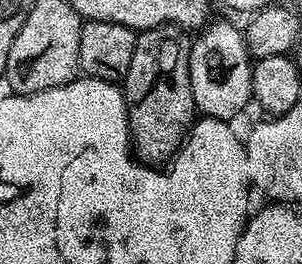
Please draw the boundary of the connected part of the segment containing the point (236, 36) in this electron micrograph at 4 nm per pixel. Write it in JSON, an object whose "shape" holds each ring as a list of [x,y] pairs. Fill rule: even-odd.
{"shape":[[[224,21],[205,28],[193,40],[188,66],[190,67],[190,87],[197,114],[231,122],[232,117],[238,116],[247,107],[248,101],[250,105],[253,100],[253,62],[248,56],[244,34],[239,28],[235,29]]]}

